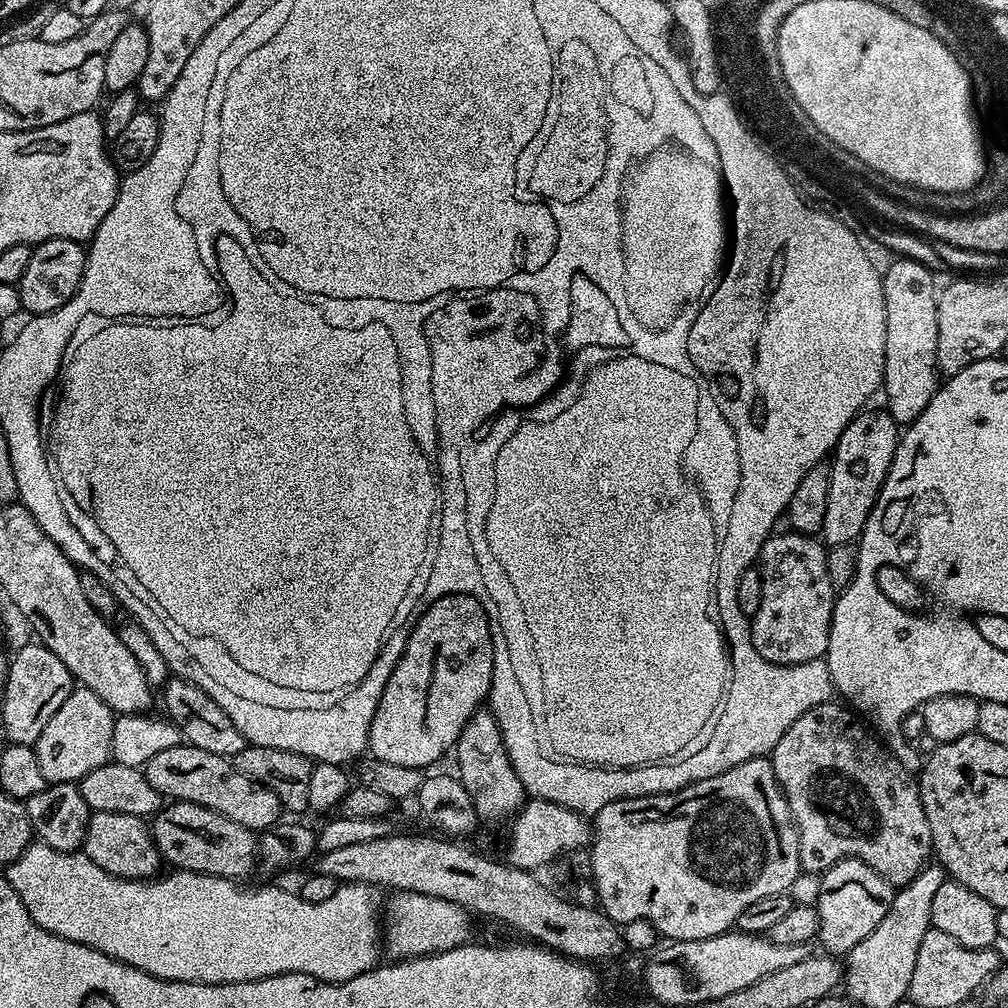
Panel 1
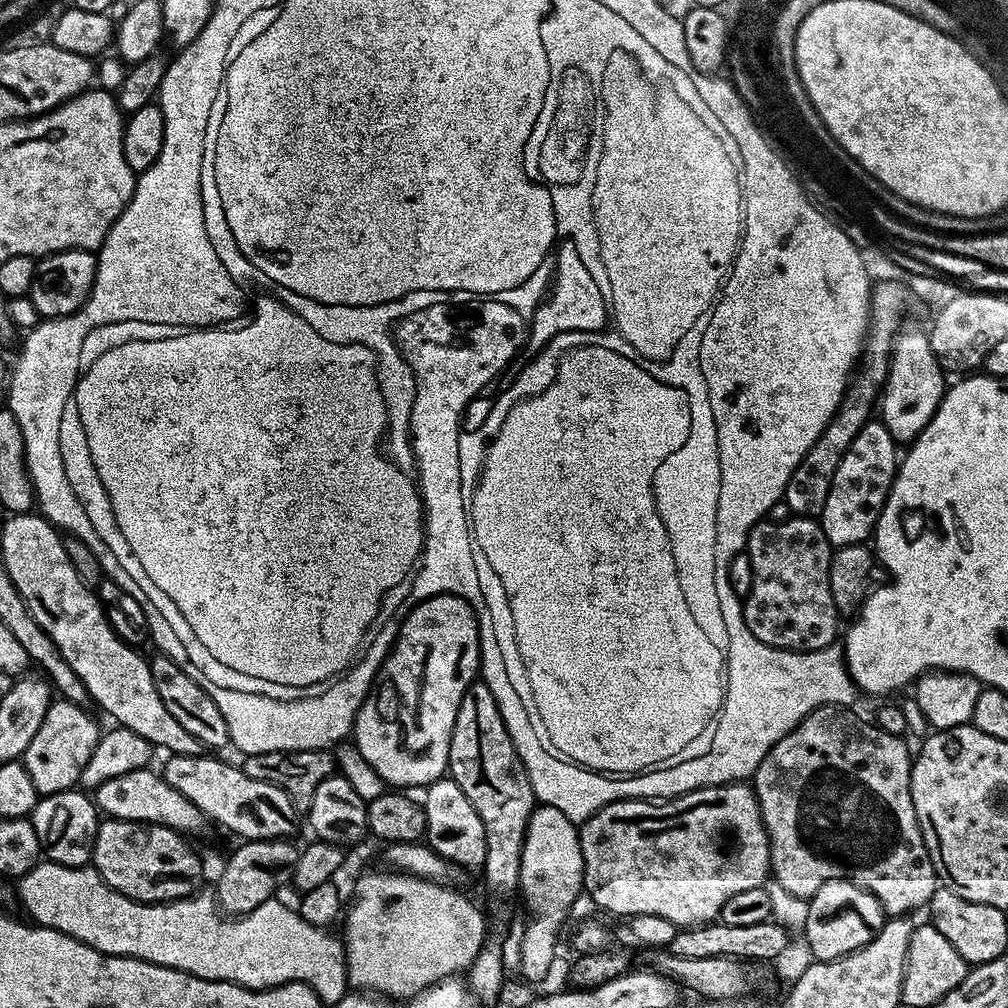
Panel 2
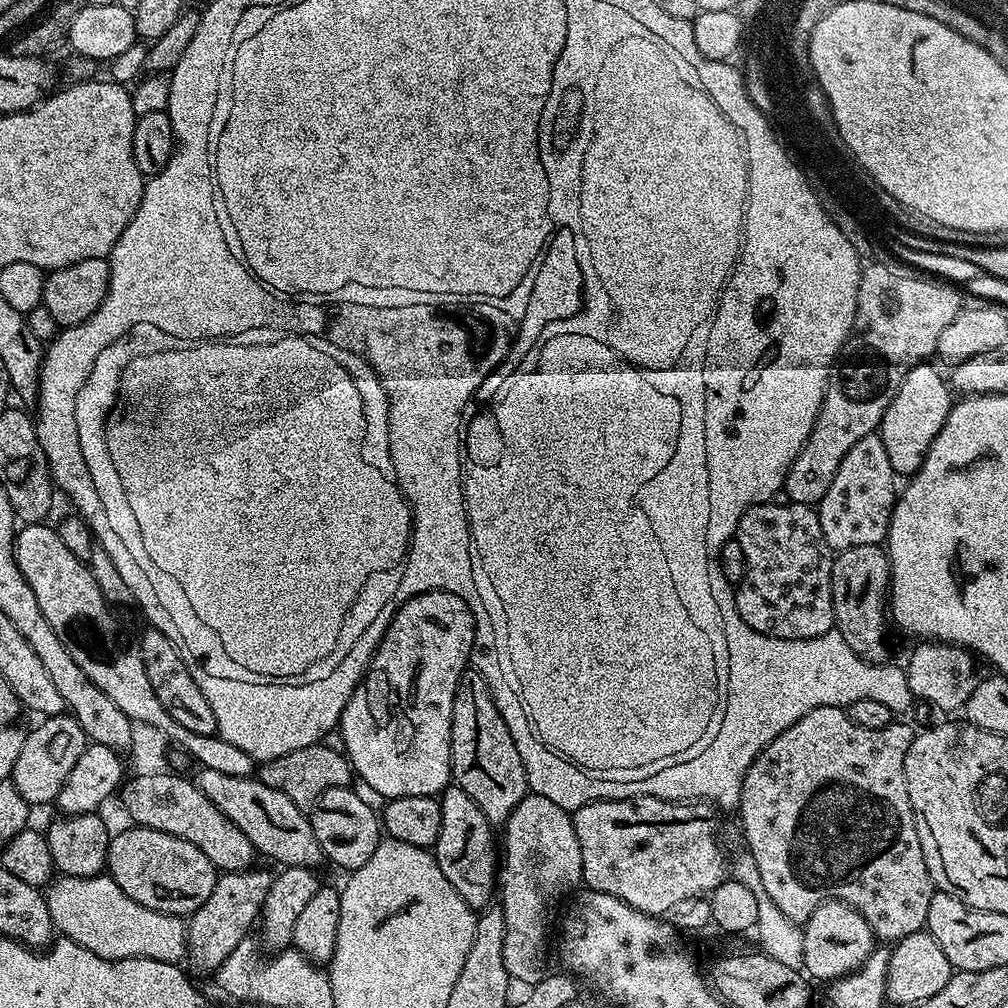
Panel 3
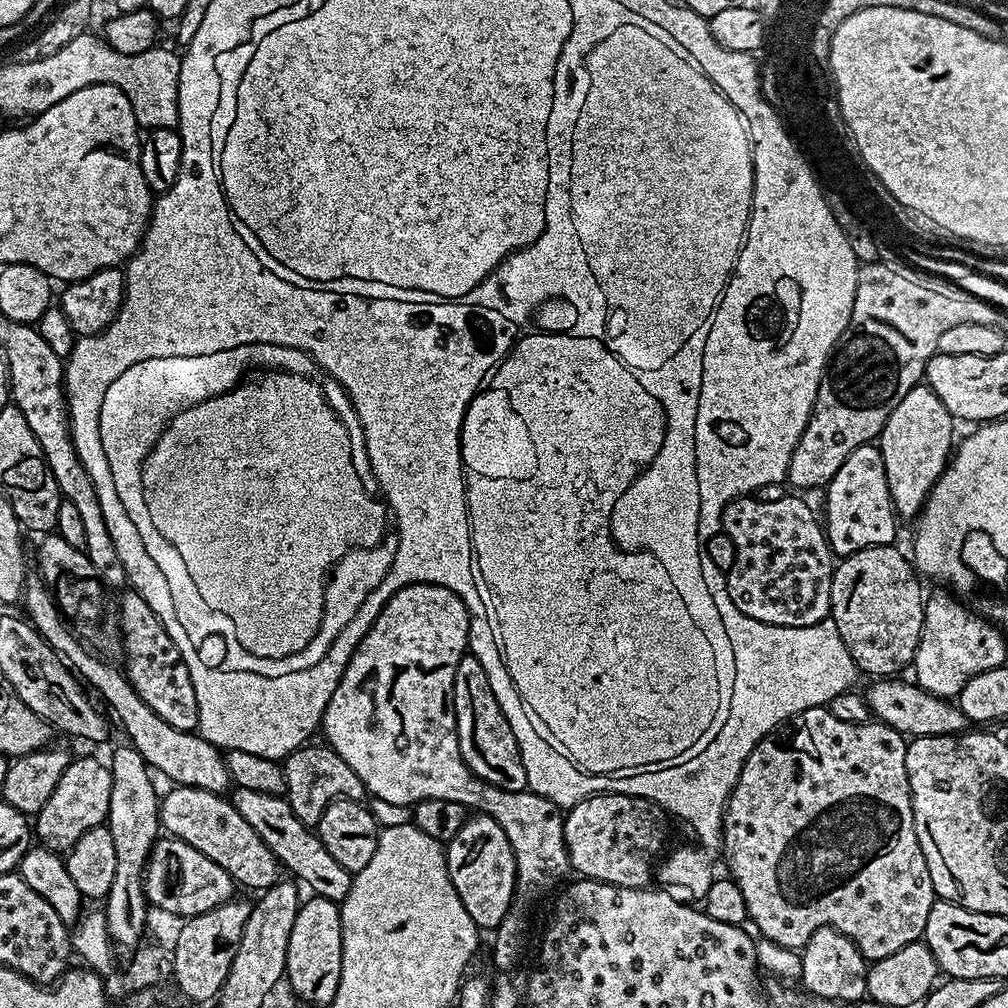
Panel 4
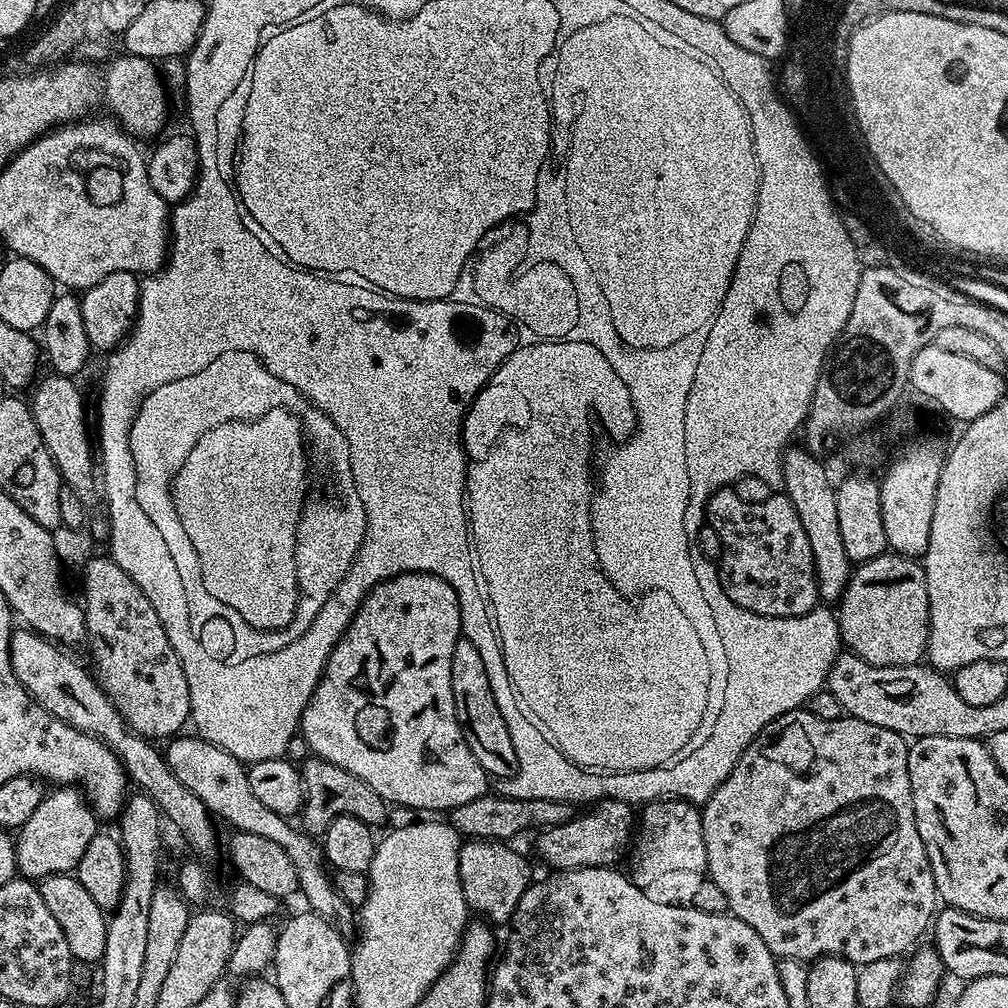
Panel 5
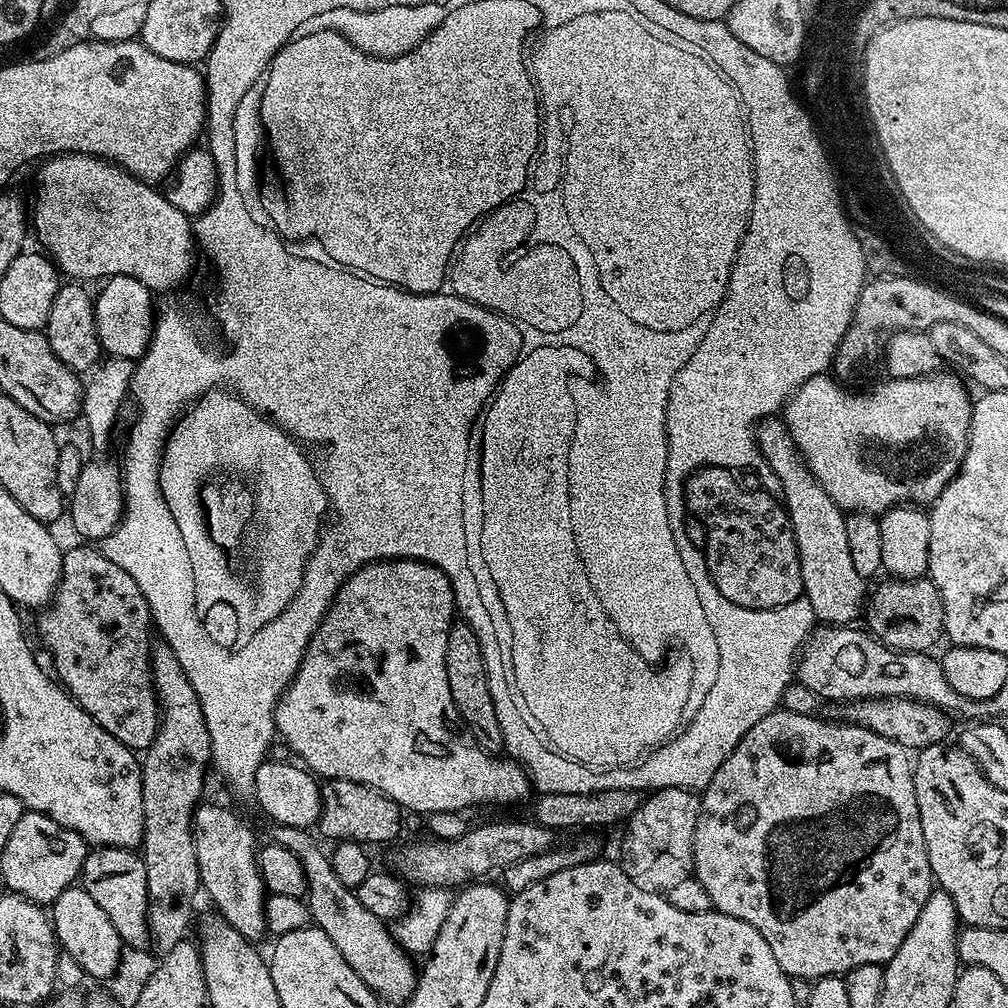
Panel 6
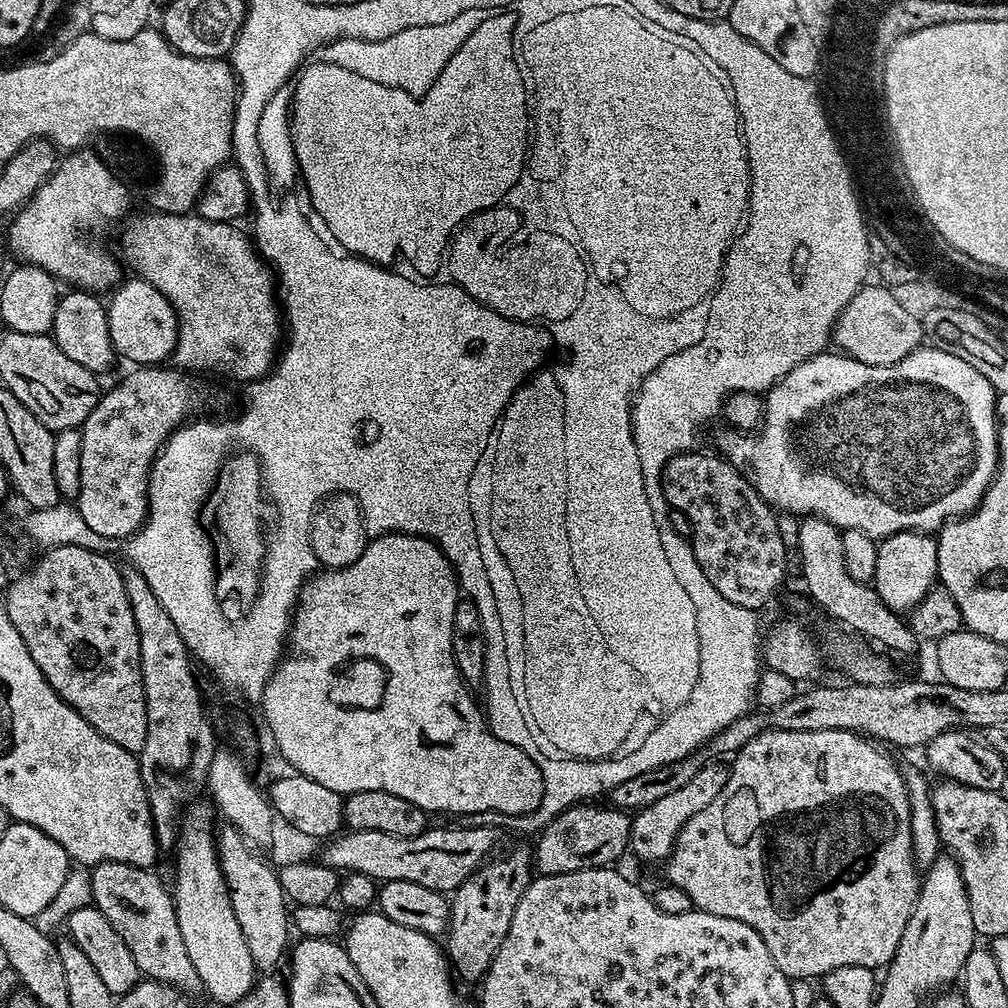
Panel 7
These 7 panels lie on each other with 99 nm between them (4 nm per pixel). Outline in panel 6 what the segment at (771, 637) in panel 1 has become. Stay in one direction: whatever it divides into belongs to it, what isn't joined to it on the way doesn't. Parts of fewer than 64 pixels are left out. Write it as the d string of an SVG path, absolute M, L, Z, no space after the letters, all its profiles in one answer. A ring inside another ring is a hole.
M698 468L682 484L687 511L696 516L706 528L706 542L702 553L714 586L718 586L718 590L726 598L730 598L730 602L754 610L781 608L801 599L804 594L802 566L788 511L777 497L775 500L764 492L751 492L732 476L735 475L727 468Z

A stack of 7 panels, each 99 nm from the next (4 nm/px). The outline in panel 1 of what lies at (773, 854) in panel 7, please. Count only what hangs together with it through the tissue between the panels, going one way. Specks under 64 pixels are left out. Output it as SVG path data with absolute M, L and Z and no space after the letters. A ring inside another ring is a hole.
M825 702L814 706L810 710L806 710L806 714L802 714L802 718L798 718L798 722L794 722L794 726L790 726L790 730L786 730L786 734L782 734L782 738L778 738L778 746L774 746L774 750L770 754L772 769L774 770L774 781L784 791L784 797L788 803L788 811L792 813L792 822L796 826L798 850L800 851L800 867L808 874L822 874L831 864L836 864L845 858L861 860L862 862L866 862L866 866L873 868L889 884L893 886L909 884L920 873L929 861L929 858L933 855L930 822L926 822L926 810L922 810L920 789L917 781L914 779L913 773L911 776L900 765L901 757L889 751L843 703L840 703L841 705L832 703Z

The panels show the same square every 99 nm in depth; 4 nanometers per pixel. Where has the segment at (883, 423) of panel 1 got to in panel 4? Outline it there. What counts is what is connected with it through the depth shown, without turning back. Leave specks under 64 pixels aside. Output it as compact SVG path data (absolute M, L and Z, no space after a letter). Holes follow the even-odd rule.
M875 443L850 450L850 458L842 462L838 474L826 486L822 527L833 557L843 558L870 546L896 544L896 507L890 498L890 486L886 482L886 466Z

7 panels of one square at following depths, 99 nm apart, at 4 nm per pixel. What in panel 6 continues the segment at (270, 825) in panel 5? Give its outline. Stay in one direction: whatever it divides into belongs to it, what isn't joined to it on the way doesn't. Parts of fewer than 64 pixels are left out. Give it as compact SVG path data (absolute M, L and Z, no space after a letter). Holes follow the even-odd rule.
M277 827L275 831L275 843L286 846L302 862L308 883L306 903L311 923L322 929L334 946L338 946L338 951L342 953L342 958L346 958L346 962L350 962L354 974L358 974L358 978L362 978L362 982L366 982L369 990L375 992L381 1001L393 1000L396 1006L403 1005L416 989L418 968L412 965L413 957L409 952L397 942L393 929L385 921L370 914L370 910L358 902L353 889L338 882L338 874L334 874L329 853L316 848L317 837L311 831L282 827Z

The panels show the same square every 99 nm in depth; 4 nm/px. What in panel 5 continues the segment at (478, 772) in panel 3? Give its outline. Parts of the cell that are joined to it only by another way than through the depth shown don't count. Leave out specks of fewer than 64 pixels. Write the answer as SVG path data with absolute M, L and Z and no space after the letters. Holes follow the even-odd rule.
M462 638L454 646L454 658L450 658L450 686L454 690L460 729L466 738L466 746L470 746L470 754L478 758L478 766L482 766L489 777L496 779L497 776L497 781L512 779L518 770L518 754L514 754L514 742L510 742L506 718L502 718L502 710L498 710L490 686L490 674L486 674L486 662L482 662L482 654L478 654L474 642Z

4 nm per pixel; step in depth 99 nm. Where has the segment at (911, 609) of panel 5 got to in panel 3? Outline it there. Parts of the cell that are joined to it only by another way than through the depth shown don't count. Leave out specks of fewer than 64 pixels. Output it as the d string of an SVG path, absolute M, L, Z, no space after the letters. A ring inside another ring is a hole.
M881 545L854 546L850 550L839 553L832 561L832 605L836 619L835 631L846 638L850 650L869 662L884 662L889 659L888 644L884 641L884 620L886 624L886 605L890 600L892 582L892 565L888 562L887 551Z

